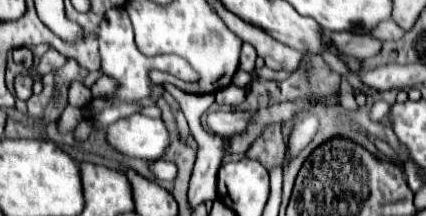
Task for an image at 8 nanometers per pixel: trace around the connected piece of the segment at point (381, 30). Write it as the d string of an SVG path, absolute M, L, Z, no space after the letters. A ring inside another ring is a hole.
M381 21L371 33L379 41L389 41L389 39L401 39L401 35L405 31L401 31L401 27L397 27L397 23L393 23L393 21Z

